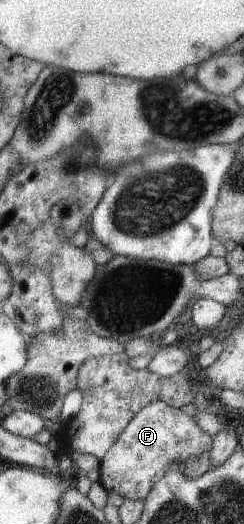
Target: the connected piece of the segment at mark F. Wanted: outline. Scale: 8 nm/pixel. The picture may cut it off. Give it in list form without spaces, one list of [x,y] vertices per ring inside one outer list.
[[[154,401],[130,420],[118,439],[107,449],[106,455],[100,459],[98,482],[106,492],[117,493],[125,500],[143,502],[173,462],[183,464],[190,456],[209,452],[212,447],[213,437],[197,426],[195,418],[165,402]]]

